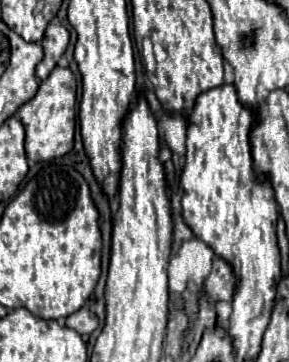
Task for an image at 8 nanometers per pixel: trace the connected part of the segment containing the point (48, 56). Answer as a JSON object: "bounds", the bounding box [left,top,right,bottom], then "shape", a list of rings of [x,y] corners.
{"bounds":[35,23,69,81],"shape":[[[49,23],[41,45],[43,45],[43,49],[45,49],[45,57],[43,57],[43,61],[37,65],[35,75],[43,81],[43,79],[47,79],[47,75],[51,73],[51,69],[57,65],[59,57],[65,53],[65,49],[67,49],[67,45],[69,45],[69,31],[67,31],[63,25]]]}

